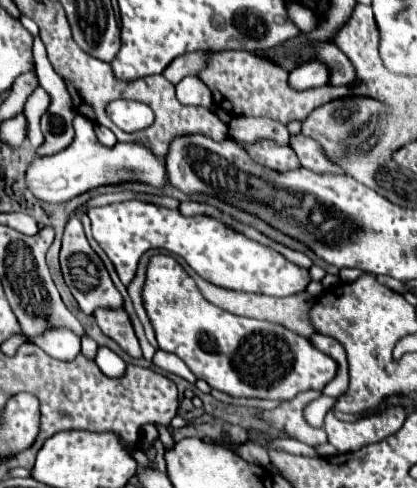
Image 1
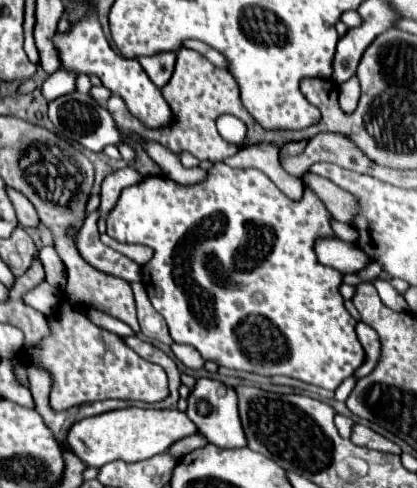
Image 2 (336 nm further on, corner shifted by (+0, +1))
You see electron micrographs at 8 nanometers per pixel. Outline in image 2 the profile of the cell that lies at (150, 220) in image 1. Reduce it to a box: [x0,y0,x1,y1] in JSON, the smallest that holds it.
[106,162,365,390]

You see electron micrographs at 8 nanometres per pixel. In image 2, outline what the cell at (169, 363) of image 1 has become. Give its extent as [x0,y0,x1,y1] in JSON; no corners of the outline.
[171,344,205,368]

